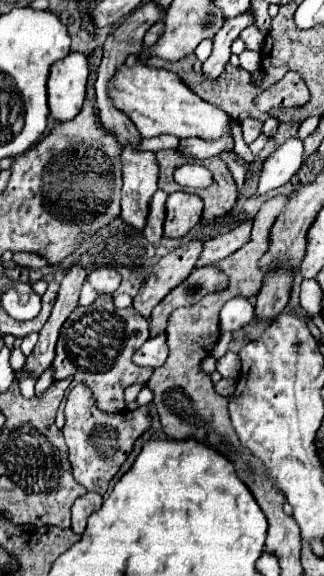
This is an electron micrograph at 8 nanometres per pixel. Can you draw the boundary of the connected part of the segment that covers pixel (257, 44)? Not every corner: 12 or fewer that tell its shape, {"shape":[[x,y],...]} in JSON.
{"shape":[[255,24],[240,33],[246,49],[260,51],[266,34]]}

